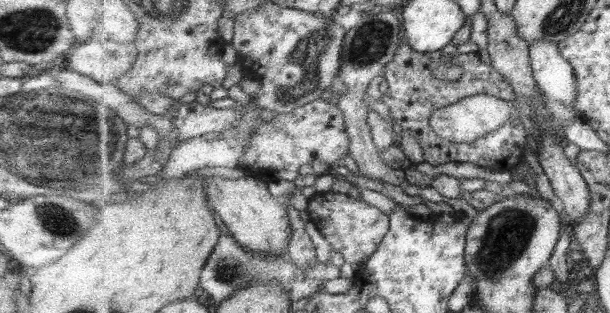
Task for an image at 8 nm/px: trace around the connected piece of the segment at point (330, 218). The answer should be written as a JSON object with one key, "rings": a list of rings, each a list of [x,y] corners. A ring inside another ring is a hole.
{"rings":[[[322,192],[308,201],[306,209],[312,221],[331,244],[333,250],[342,254],[345,262],[362,265],[380,248],[382,240],[390,231],[391,216],[382,213],[360,197],[346,193]]]}

